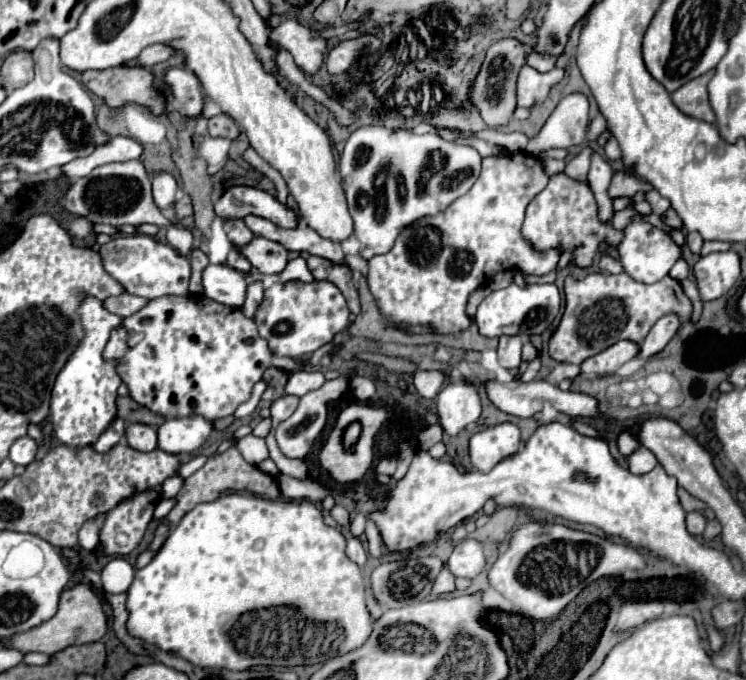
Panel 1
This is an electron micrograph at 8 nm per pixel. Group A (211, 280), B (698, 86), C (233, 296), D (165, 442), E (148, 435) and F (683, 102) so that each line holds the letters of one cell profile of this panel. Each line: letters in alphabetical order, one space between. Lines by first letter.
A C
B F
D
E

